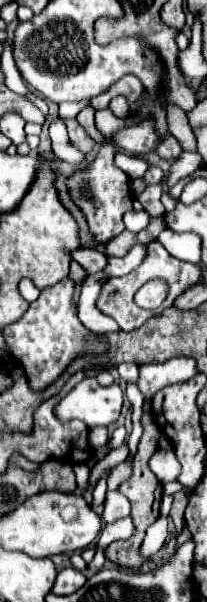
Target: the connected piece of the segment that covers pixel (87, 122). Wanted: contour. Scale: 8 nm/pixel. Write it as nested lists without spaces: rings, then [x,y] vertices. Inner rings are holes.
[[[87,106],[77,115],[76,118],[96,143],[102,143],[102,135],[100,135],[100,132],[95,126],[94,115],[95,110],[92,107]]]

